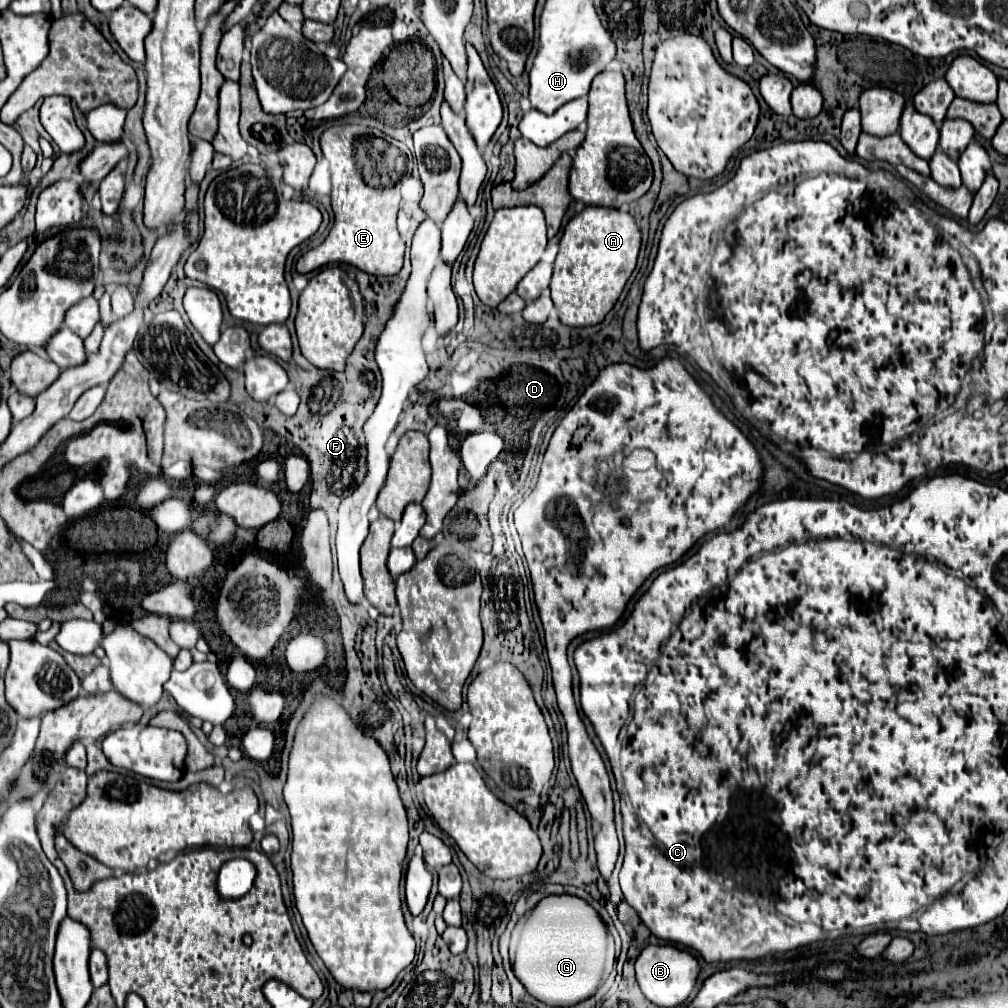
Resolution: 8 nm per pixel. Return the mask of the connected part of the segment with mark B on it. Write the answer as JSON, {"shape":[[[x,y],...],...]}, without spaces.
{"shape":[[[646,945],[636,959],[636,979],[644,997],[658,1007],[676,1007],[688,999],[698,977],[698,961],[674,945]]]}

